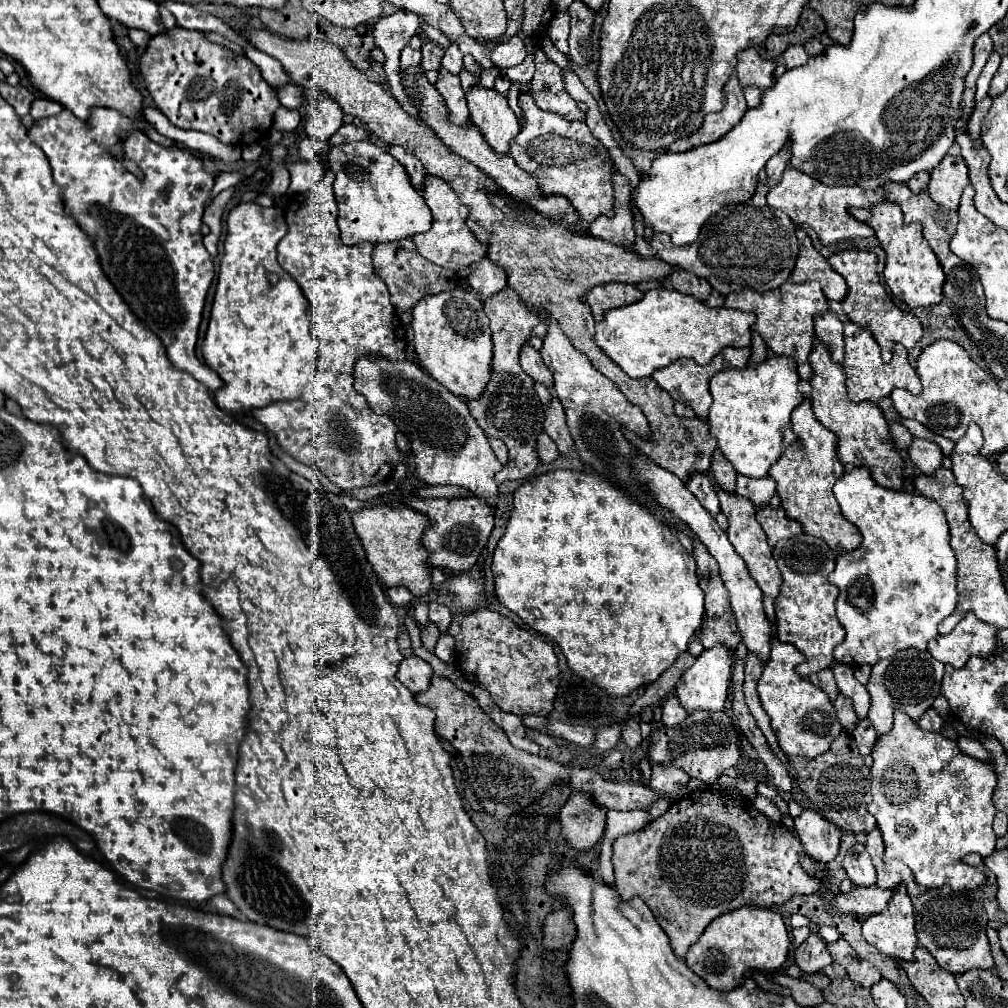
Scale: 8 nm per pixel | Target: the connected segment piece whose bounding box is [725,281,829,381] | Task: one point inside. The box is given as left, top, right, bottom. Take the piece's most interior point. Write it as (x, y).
(785, 316)

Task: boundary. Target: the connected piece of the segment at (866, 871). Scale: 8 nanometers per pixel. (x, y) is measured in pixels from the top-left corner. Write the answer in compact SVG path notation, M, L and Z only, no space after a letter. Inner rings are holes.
M855 843L845 859L843 859L843 869L847 871L847 877L855 887L871 887L875 885L875 867L871 863L869 853L865 851L863 843Z

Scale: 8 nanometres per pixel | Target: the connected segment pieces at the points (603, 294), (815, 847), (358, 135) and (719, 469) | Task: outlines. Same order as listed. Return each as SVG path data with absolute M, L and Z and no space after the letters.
M605 283L593 287L589 293L585 293L583 301L589 303L593 309L595 319L603 319L603 313L613 307L623 307L629 303L635 303L643 297L643 291L629 283Z
M805 809L795 817L795 831L809 857L821 863L831 863L837 857L841 829L823 819L817 811Z
M341 125L339 131L329 139L331 145L339 145L339 143L347 143L347 141L359 141L359 139L369 139L365 129L359 129L355 125Z
M715 449L713 453L713 459L711 459L711 473L713 477L717 479L719 487L727 493L735 493L735 477L737 477L737 471L735 467L725 459L725 455Z

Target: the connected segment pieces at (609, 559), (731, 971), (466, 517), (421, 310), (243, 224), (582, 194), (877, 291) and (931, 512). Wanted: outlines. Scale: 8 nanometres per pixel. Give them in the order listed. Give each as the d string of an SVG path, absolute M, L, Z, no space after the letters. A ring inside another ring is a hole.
M549 471L537 479L525 481L515 491L513 511L511 511L505 535L499 539L497 549L493 553L491 571L495 577L495 595L499 597L499 601L509 611L519 615L521 621L525 625L529 625L533 631L553 639L561 647L561 651L567 659L567 665L573 673L577 673L583 679L595 681L597 687L605 689L609 695L615 695L615 697L629 695L637 687L653 683L687 649L687 645L689 645L693 633L699 629L703 613L705 613L705 605L703 605L705 593L699 587L699 579L695 573L695 559L691 555L687 555L685 547L677 541L675 531L669 525L665 525L661 519L653 517L649 511L643 511L643 507L639 507L639 503L635 503L633 499L627 499L627 495L623 495L619 489L615 489L607 479L603 479L599 475L581 473L581 471Z
M741 907L715 919L703 935L689 947L685 963L701 979L719 991L731 991L739 987L745 971L775 971L787 961L789 935L781 913L767 907Z
M455 497L455 499L413 499L409 503L413 509L429 517L429 527L425 531L423 543L429 547L429 565L467 571L477 557L481 555L493 525L495 525L495 507L481 497Z
M451 289L423 297L411 311L415 353L421 367L457 397L477 397L487 385L491 365L491 329L483 301L473 291Z
M255 201L235 205L227 217L225 251L219 263L211 321L201 347L205 363L225 379L215 401L227 413L247 413L273 401L299 399L317 359L317 337L313 333L313 311L307 311L311 307L307 293L301 291L301 285L277 263L275 247L285 237L285 231L285 213L279 207L261 207ZM269 273L279 277L277 283L269 281Z
M527 91L519 95L519 107L523 111L523 127L509 145L509 155L515 163L535 177L539 167L539 189L543 195L567 197L583 227L591 225L599 215L613 217L613 165L607 149L591 135L589 127L583 121L567 121L555 113L541 111Z
M843 251L843 253L831 255L829 257L829 263L847 281L847 287L849 287L849 293L847 293L847 297L841 303L843 305L843 311L857 325L871 329L875 341L881 347L881 359L885 363L891 361L891 347L895 343L905 345L905 349L913 349L915 343L923 335L921 321L915 315L901 311L891 301L885 285L881 283L881 277L877 275L877 255L871 253L871 251Z
M851 467L845 471L845 475L835 483L833 487L833 493L835 493L835 499L839 501L839 507L841 507L841 513L857 525L857 529L861 531L863 535L863 541L857 549L853 551L839 551L837 553L837 565L835 565L835 571L829 575L829 581L833 585L839 587L841 595L837 599L837 617L841 621L841 625L845 627L847 635L845 635L845 641L841 645L835 647L835 661L839 663L845 663L845 665L875 665L877 661L881 659L887 659L887 657L893 657L897 651L901 649L919 649L919 651L927 651L927 643L931 639L937 637L937 625L953 613L955 605L957 605L957 557L955 557L955 551L951 549L949 545L949 527L947 527L947 521L945 521L945 515L943 515L943 509L933 503L931 499L919 495L919 493L905 493L905 491L893 491L893 489L887 489L887 487L881 487L873 481L871 477L871 471L867 467Z

